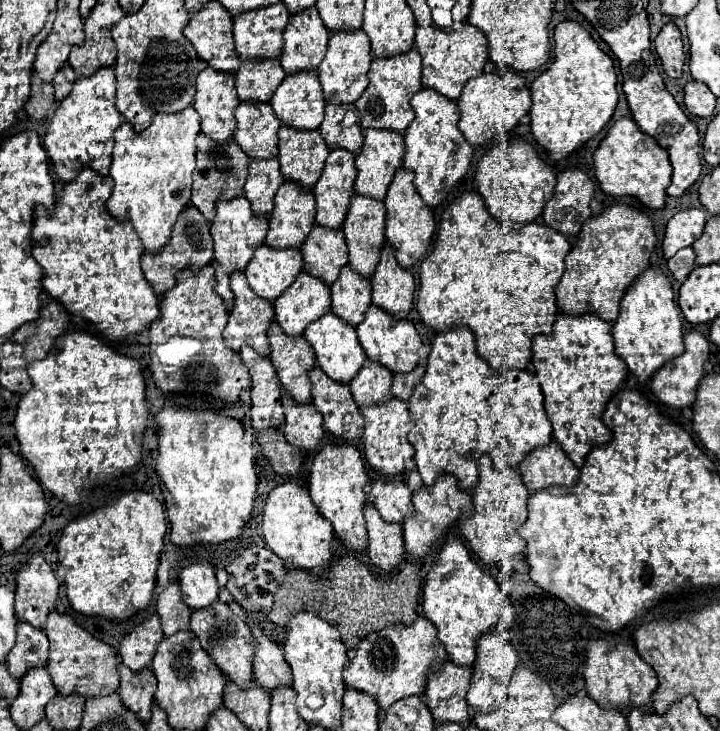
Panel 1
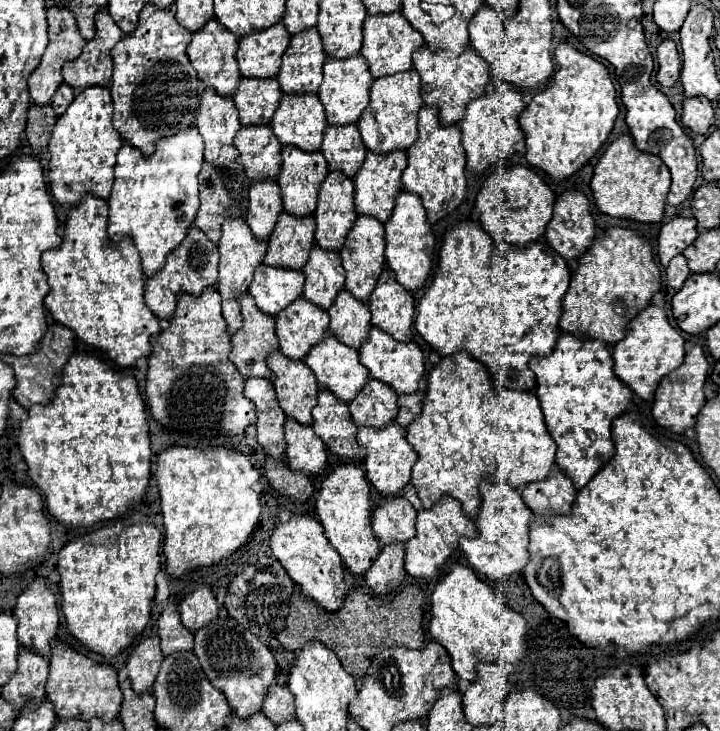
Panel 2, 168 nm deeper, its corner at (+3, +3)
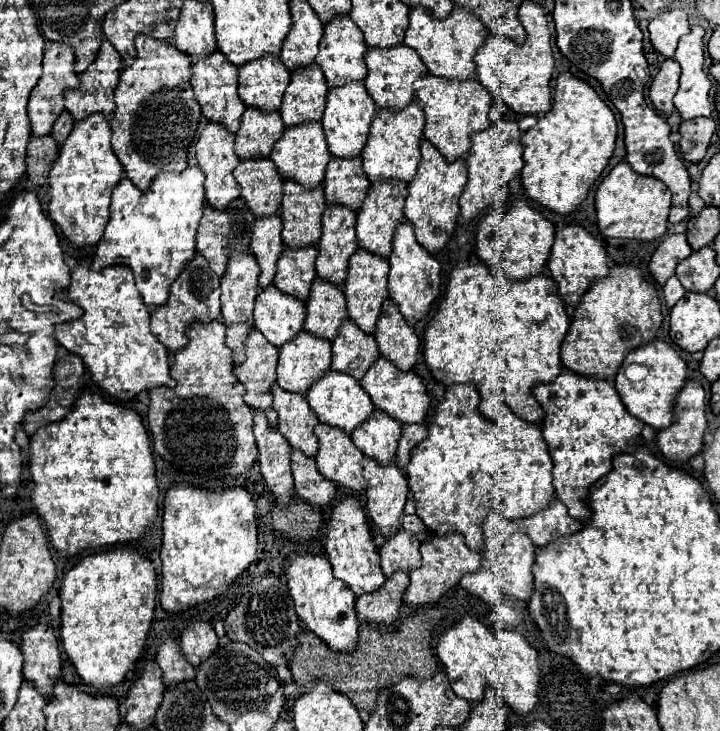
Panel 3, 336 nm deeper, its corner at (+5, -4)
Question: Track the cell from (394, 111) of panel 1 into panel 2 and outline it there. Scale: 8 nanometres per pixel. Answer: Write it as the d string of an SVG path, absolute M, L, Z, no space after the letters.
M415 69L391 77L375 79L371 87L371 103L363 111L361 121L357 125L365 147L369 151L383 153L383 155L393 151L407 151L417 139L417 113L421 107L423 107L421 81Z

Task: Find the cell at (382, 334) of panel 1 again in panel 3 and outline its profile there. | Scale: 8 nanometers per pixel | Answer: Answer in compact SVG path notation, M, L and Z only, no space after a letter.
M379 356L359 382L365 388L365 392L371 396L375 408L401 420L403 424L413 424L413 422L425 420L427 408L429 408L429 396L427 396L427 390L425 390L421 378L413 370L403 372L391 360L387 360L385 356Z

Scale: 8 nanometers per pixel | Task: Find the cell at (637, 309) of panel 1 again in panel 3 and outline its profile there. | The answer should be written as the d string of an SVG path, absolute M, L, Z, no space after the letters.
M655 338L647 344L637 346L635 350L631 350L625 356L625 360L615 376L615 388L617 388L625 408L633 416L637 416L641 422L651 424L653 428L661 430L671 424L673 400L675 400L675 394L681 390L685 378L687 378L685 360L677 354L677 350L671 344L667 344L661 338Z

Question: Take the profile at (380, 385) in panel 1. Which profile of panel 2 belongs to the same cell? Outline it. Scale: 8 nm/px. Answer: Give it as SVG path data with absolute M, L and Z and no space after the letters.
M369 379L363 391L349 403L349 413L357 427L383 429L397 417L397 397L387 385Z

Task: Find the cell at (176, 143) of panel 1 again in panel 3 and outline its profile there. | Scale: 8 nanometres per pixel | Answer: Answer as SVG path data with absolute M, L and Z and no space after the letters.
M187 166L183 172L159 172L151 186L147 190L139 190L129 178L121 178L111 196L111 216L105 226L105 234L101 236L93 266L97 270L111 266L111 264L123 264L129 266L137 280L137 290L141 292L147 306L159 306L165 304L169 296L169 286L179 276L179 272L185 268L185 264L195 254L195 234L201 220L203 204L205 204L205 190L203 190L203 172L199 166Z

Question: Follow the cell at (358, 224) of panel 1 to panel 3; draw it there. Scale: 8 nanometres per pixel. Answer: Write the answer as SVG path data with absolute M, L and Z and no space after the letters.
M357 248L355 254L349 260L347 278L343 282L343 292L345 292L345 298L347 298L349 318L357 326L361 326L363 332L369 332L369 334L375 332L375 322L377 322L381 304L389 296L389 292L387 292L387 274L389 274L389 262L379 254L367 252L365 248Z

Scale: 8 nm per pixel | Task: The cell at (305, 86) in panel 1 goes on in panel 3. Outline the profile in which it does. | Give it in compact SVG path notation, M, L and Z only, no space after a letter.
M311 120L311 122L303 122L303 124L297 124L297 126L285 128L283 136L275 142L273 152L271 152L271 160L281 170L281 176L293 178L307 188L315 188L323 182L325 166L327 166L329 158L331 158L331 154L329 154L329 148L327 148L319 120Z

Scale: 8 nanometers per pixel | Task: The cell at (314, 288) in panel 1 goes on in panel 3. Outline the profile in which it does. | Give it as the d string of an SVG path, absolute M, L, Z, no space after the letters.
M301 330L293 340L279 350L277 384L291 392L307 392L307 384L321 376L331 366L331 342L307 330Z

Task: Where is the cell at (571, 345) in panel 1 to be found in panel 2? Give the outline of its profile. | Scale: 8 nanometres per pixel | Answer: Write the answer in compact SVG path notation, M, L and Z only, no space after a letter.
M561 333L549 357L533 357L529 369L535 373L535 395L543 407L547 429L557 443L555 463L579 491L613 455L611 421L629 411L631 389L613 373L609 347L601 341L581 341Z

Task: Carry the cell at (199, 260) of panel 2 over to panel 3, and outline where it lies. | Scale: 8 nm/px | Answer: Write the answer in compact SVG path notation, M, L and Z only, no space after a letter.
M195 252L193 260L183 268L179 278L171 284L171 292L165 304L151 310L151 332L169 352L175 352L177 348L183 348L187 342L185 330L191 322L211 322L219 318L219 276L211 270L207 258L203 258L201 252Z

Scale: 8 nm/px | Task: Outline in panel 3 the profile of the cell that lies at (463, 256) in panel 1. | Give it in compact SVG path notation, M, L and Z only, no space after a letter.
M461 260L451 272L443 300L435 308L435 316L429 320L423 336L423 358L431 368L433 376L443 384L473 382L481 398L499 394L501 400L523 420L541 422L543 408L535 400L531 388L539 382L551 382L561 372L559 346L569 328L569 314L565 312L563 298L559 296L557 282L547 272L531 276L527 280L509 280L493 276L493 270L485 264L471 264Z

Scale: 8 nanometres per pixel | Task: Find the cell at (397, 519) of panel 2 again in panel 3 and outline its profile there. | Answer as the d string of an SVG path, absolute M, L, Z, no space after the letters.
M399 528L393 536L385 540L385 544L379 548L381 554L381 568L385 576L391 576L395 570L405 570L417 568L421 564L421 554L419 554L419 540L415 534Z

